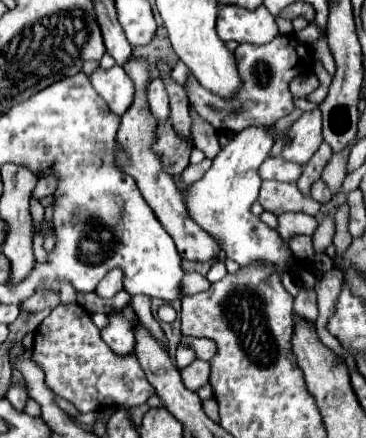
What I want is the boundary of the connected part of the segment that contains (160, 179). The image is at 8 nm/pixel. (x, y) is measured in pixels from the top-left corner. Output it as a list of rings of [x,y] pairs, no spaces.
[[[132,55],[124,63],[124,71],[134,81],[136,91],[134,91],[134,101],[122,115],[122,123],[118,129],[118,141],[122,147],[118,153],[118,161],[120,161],[120,165],[124,165],[124,171],[128,171],[128,175],[132,175],[136,179],[142,197],[146,199],[150,209],[156,213],[162,227],[172,235],[178,253],[182,257],[188,257],[190,261],[210,261],[220,251],[218,243],[204,229],[200,229],[200,225],[196,225],[188,217],[188,209],[184,205],[184,197],[182,197],[180,189],[176,187],[176,181],[172,179],[170,173],[164,171],[160,155],[152,149],[152,145],[156,141],[156,119],[152,117],[148,99],[146,99],[146,85],[150,83],[150,65],[144,59]]]

